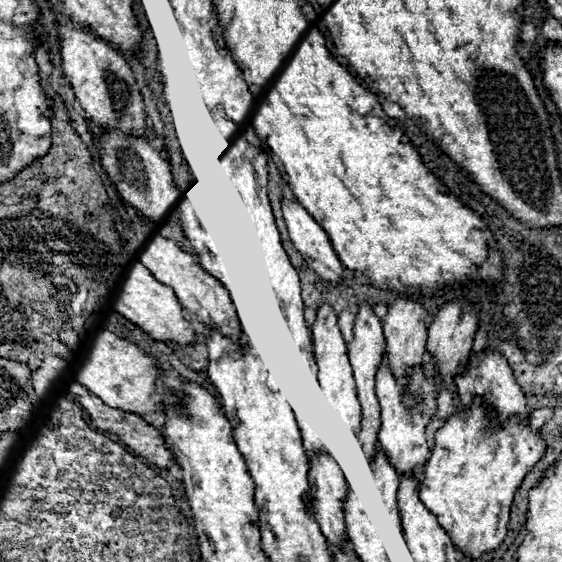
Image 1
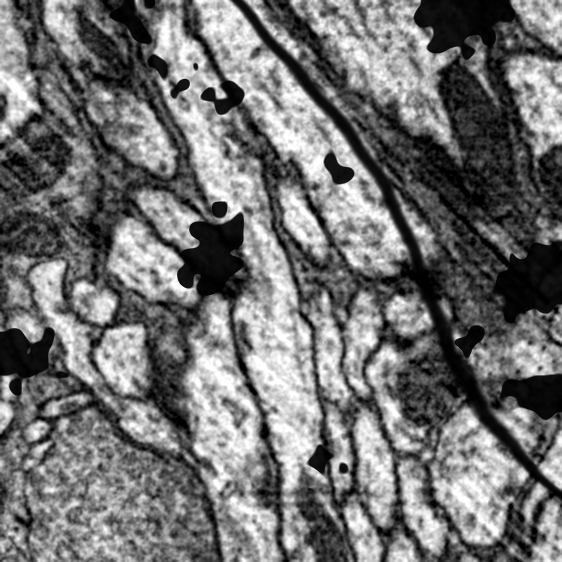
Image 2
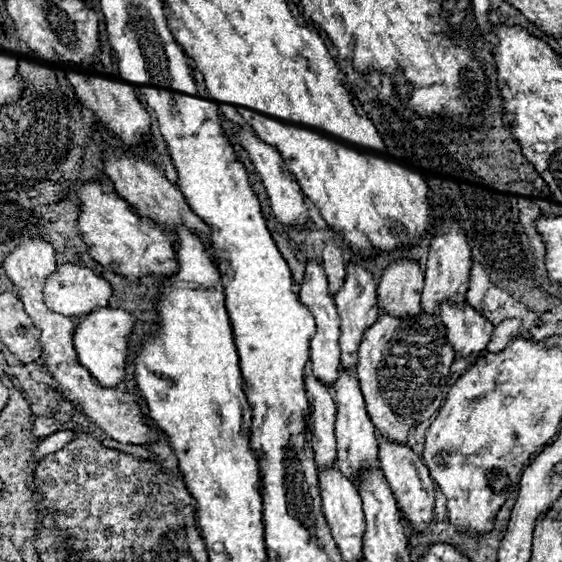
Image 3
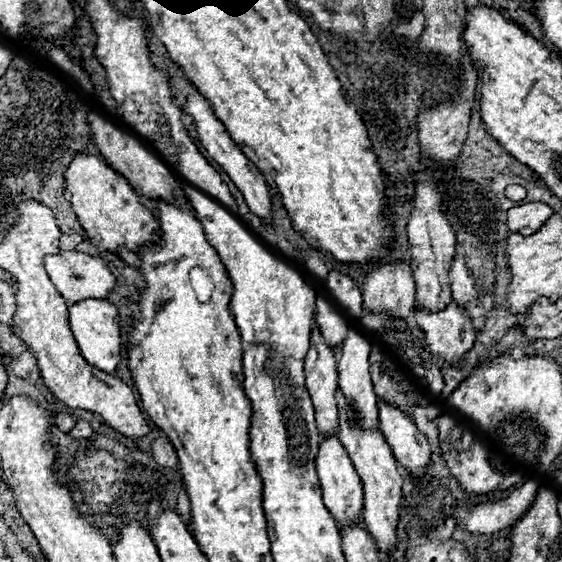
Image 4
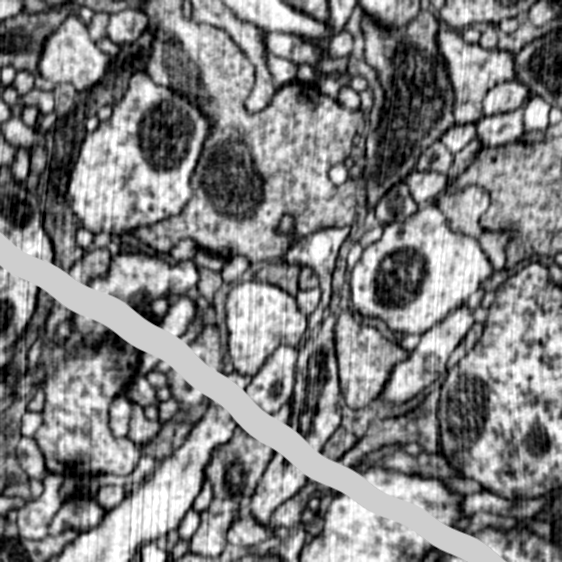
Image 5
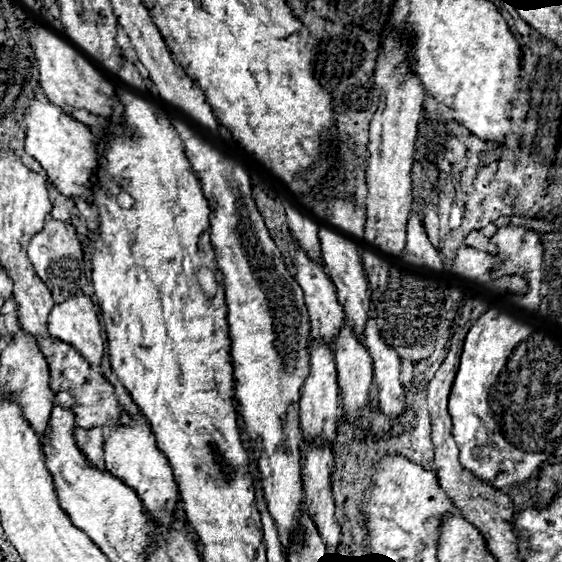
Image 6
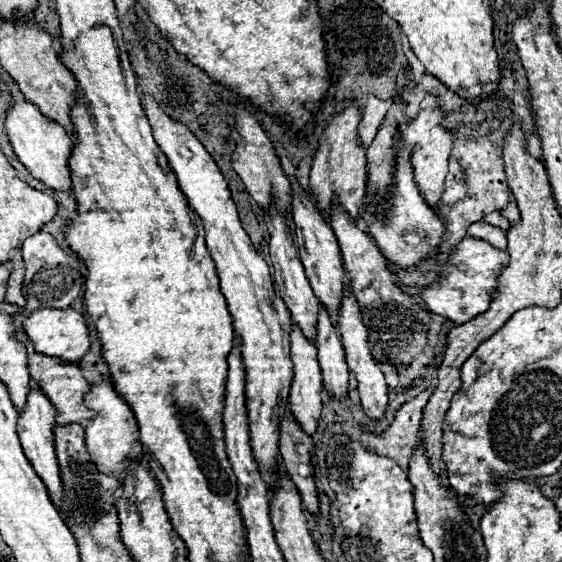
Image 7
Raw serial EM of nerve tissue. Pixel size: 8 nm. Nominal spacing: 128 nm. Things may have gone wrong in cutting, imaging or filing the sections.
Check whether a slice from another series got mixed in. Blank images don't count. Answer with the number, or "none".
5

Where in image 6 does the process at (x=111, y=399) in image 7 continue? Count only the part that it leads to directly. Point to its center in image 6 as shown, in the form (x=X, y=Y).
(x=130, y=453)

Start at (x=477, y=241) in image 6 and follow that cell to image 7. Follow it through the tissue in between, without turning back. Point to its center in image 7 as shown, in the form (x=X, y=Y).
(x=488, y=233)

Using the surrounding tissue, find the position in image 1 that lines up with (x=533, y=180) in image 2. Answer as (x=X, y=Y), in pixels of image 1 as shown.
(x=561, y=155)

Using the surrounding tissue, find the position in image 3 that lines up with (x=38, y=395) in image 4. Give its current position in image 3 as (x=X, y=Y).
(x=31, y=400)

